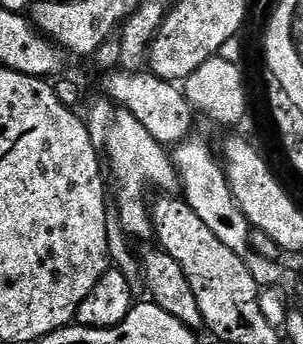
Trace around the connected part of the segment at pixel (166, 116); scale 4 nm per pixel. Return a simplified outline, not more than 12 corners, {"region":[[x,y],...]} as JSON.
{"region":[[115,70],[105,95],[164,146],[191,135],[183,89]]}

